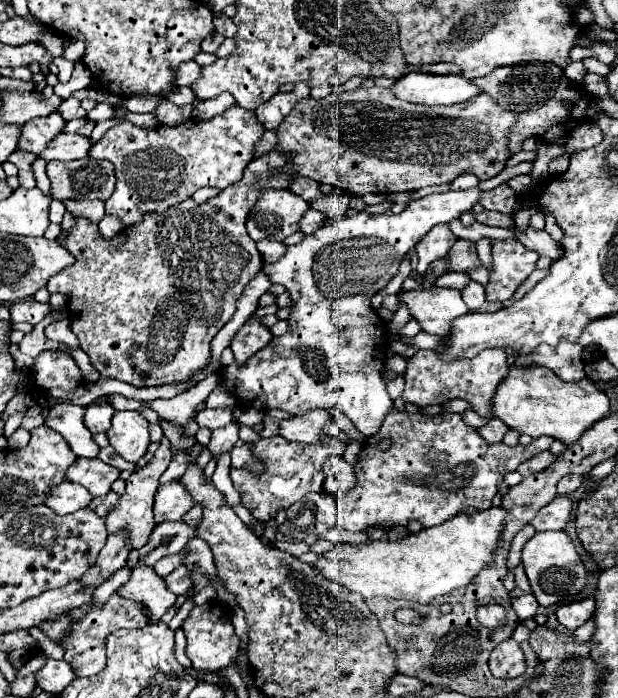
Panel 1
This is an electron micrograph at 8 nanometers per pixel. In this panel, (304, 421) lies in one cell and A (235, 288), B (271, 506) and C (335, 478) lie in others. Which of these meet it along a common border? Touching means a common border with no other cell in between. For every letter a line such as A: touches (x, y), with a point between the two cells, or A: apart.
A: apart
B: touches (300, 441)
C: apart

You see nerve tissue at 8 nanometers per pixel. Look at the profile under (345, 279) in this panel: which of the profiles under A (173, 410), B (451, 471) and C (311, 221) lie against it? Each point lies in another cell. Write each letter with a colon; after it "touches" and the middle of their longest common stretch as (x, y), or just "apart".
A: touches (218, 379)
B: touches (382, 423)
C: touches (318, 227)

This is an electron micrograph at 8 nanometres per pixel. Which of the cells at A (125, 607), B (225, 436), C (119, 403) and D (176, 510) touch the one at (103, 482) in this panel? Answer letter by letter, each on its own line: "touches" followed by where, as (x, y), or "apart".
A: apart
B: apart
C: apart
D: apart

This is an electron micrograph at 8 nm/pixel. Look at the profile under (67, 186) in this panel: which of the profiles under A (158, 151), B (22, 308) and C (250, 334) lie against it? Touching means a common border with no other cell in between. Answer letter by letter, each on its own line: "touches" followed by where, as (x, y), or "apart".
A: touches (113, 173)
B: apart
C: apart

